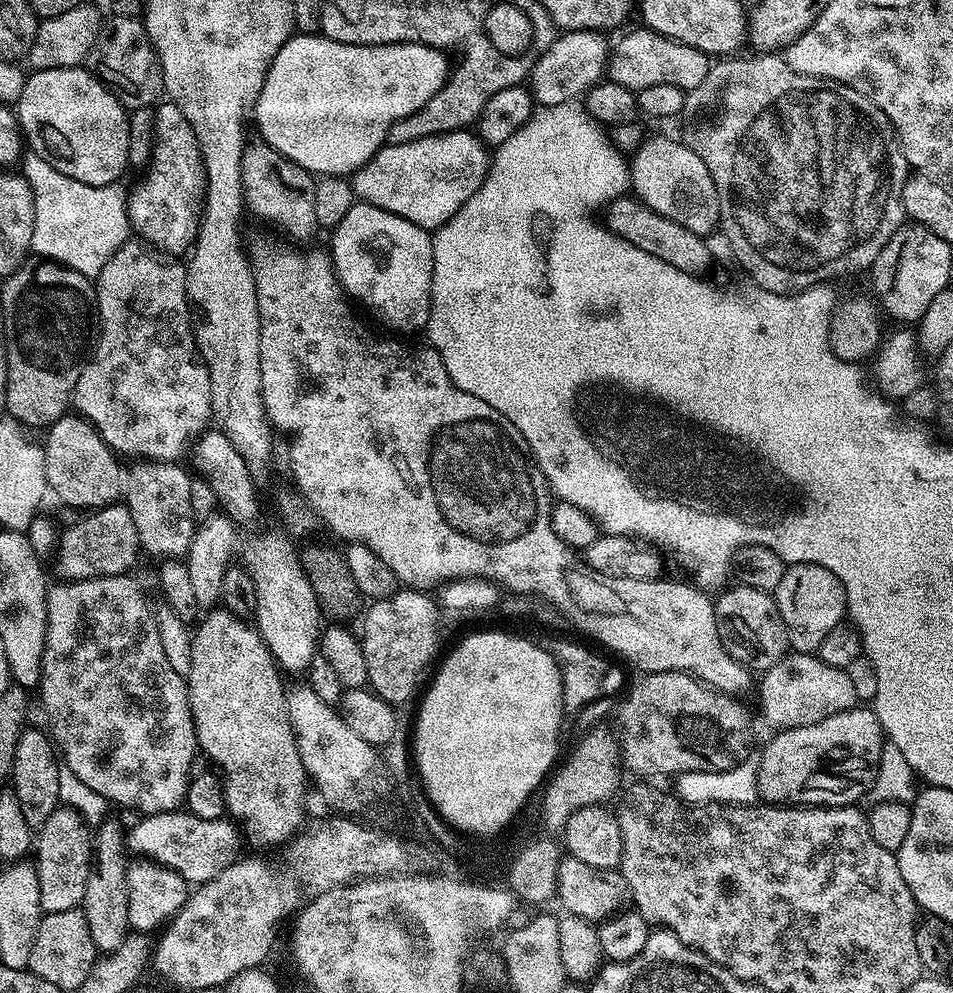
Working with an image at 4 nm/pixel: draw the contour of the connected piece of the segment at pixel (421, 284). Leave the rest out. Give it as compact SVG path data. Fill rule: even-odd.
M356 202L349 213L331 229L331 265L340 280L340 287L357 305L365 304L382 323L396 332L416 332L427 329L432 305L432 271L434 270L434 240L429 229L414 226L398 214L390 214L373 204Z

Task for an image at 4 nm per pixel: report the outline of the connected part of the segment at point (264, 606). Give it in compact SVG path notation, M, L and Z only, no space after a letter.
M268 540L249 554L246 567L254 578L255 628L285 673L303 673L318 654L322 605L308 580L305 565L300 563L297 549L282 540Z

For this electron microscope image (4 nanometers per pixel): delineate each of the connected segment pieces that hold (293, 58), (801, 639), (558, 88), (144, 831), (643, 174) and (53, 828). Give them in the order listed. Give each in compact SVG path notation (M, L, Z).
M323 34L293 35L291 40L287 40L280 47L276 57L272 59L272 65L268 67L260 97L256 100L254 120L256 116L256 124L260 127L259 139L263 140L265 144L269 144L278 154L282 154L290 162L302 166L307 172L313 173L317 177L351 177L362 165L370 162L370 158L379 148L384 147L388 138L388 131L399 120L422 110L422 106L426 106L426 102L430 102L430 98L434 98L434 94L438 94L440 87L448 80L450 60L448 64L447 58L449 59L441 49L431 48L425 44L343 44L342 41L331 40Z
M789 564L774 593L778 611L785 622L788 643L792 652L815 653L830 630L845 623L848 603L842 582L817 564Z
M565 31L557 35L548 51L540 57L530 73L530 91L535 103L540 106L576 102L587 94L592 87L605 79L609 71L610 40L603 31L577 32Z
M177 810L174 812L159 812L153 816L144 816L126 832L126 848L129 853L140 852L143 859L163 868L174 870L195 886L206 883L214 878L222 869L229 868L237 859L241 835L231 819L207 820L198 818L193 812Z
M649 135L630 160L630 188L641 204L650 210L678 222L678 226L686 226L694 234L708 238L712 231L720 228L720 199L714 186L714 178L710 178L710 170L706 170L706 162L694 154L687 144L679 139L671 140L668 136Z
M61 806L54 814L50 814L36 834L34 863L42 908L46 914L61 913L83 903L92 865L92 834L79 813Z

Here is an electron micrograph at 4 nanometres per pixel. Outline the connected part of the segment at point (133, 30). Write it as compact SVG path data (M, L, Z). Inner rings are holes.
M135 16L101 19L98 38L94 38L86 67L120 99L125 109L152 108L165 95L160 59L144 29L143 19Z

